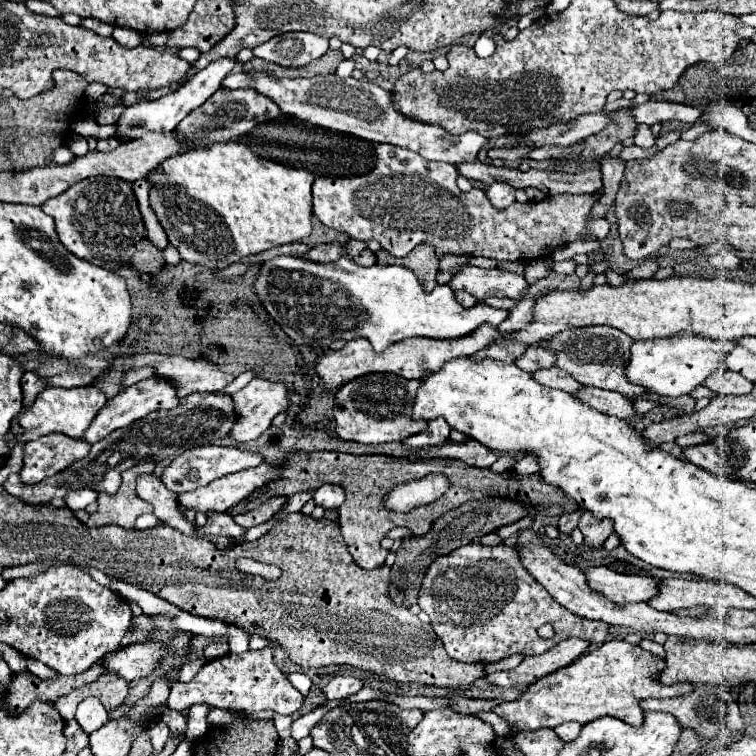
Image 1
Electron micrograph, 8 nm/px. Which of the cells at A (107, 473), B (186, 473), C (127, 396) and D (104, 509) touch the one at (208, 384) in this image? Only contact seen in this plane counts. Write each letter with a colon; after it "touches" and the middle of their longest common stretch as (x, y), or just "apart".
A: touches (196, 391)
B: apart
C: touches (168, 382)
D: apart

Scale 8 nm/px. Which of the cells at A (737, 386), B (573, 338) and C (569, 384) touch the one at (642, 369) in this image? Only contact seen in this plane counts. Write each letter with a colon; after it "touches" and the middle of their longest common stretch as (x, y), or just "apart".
A: touches (711, 374)
B: touches (628, 376)
C: apart

